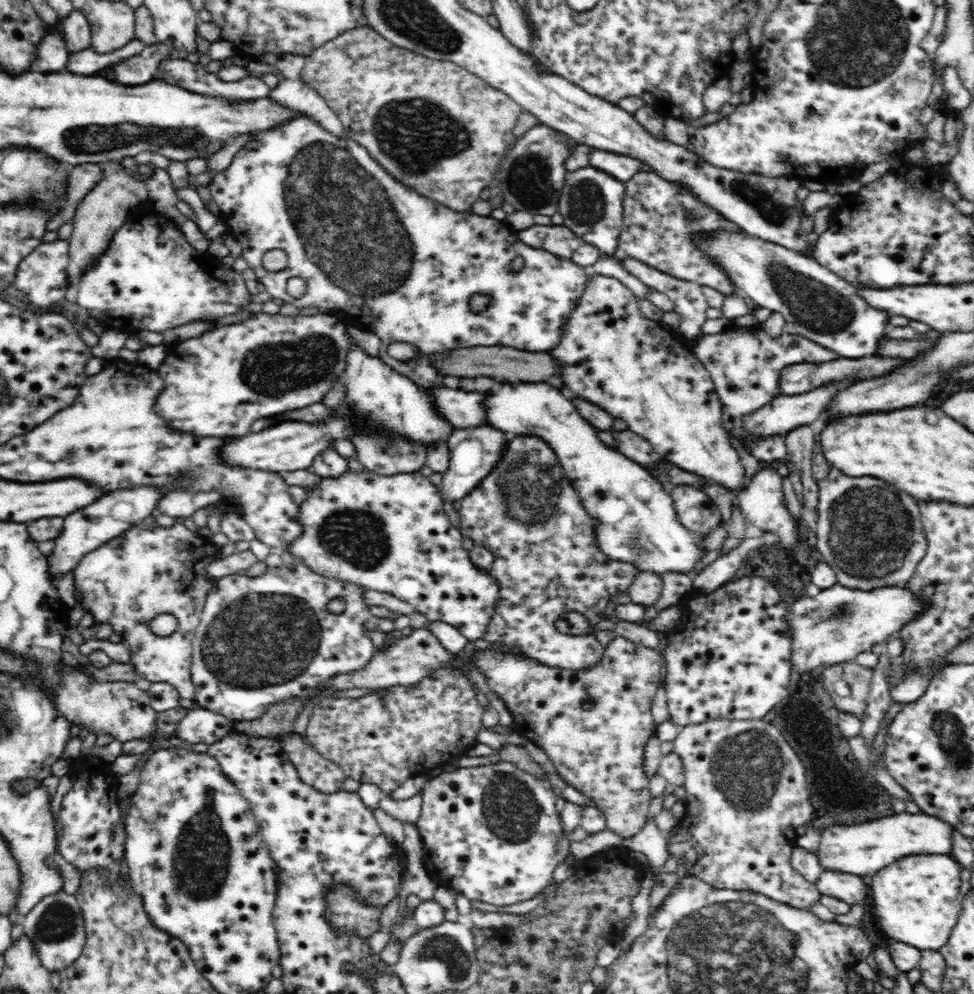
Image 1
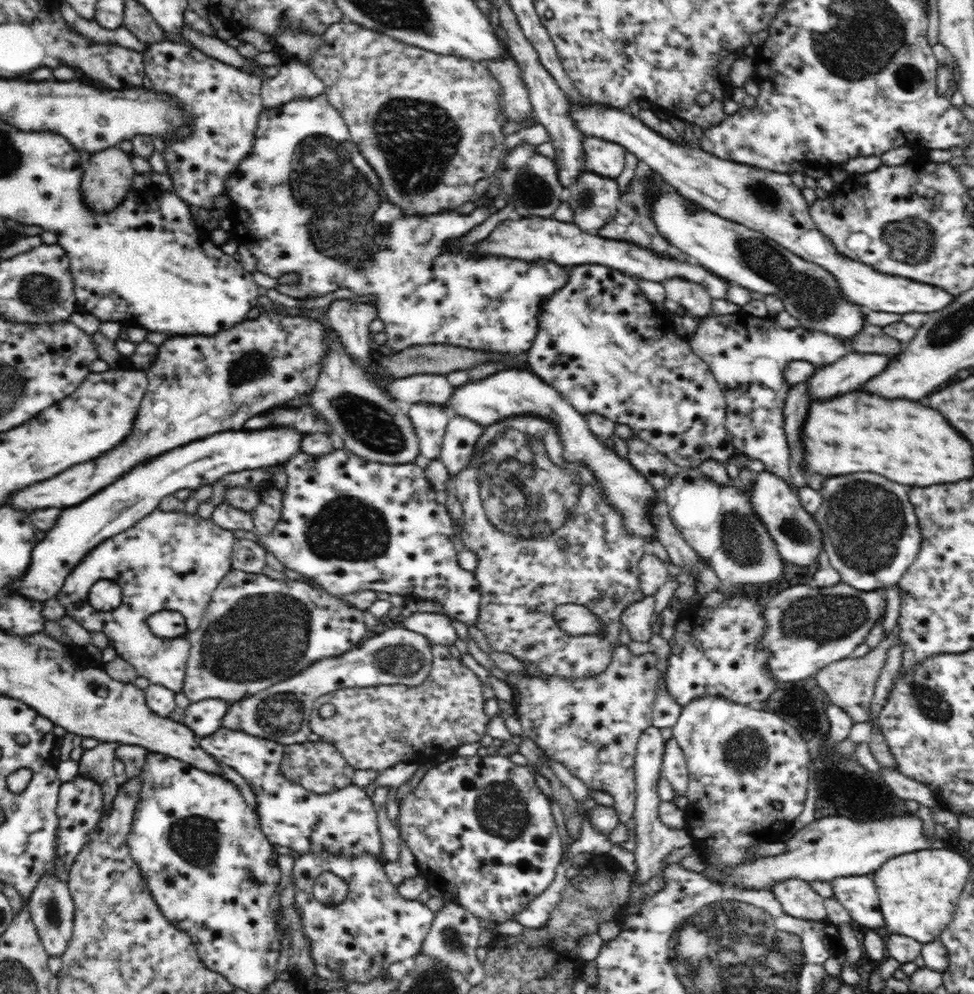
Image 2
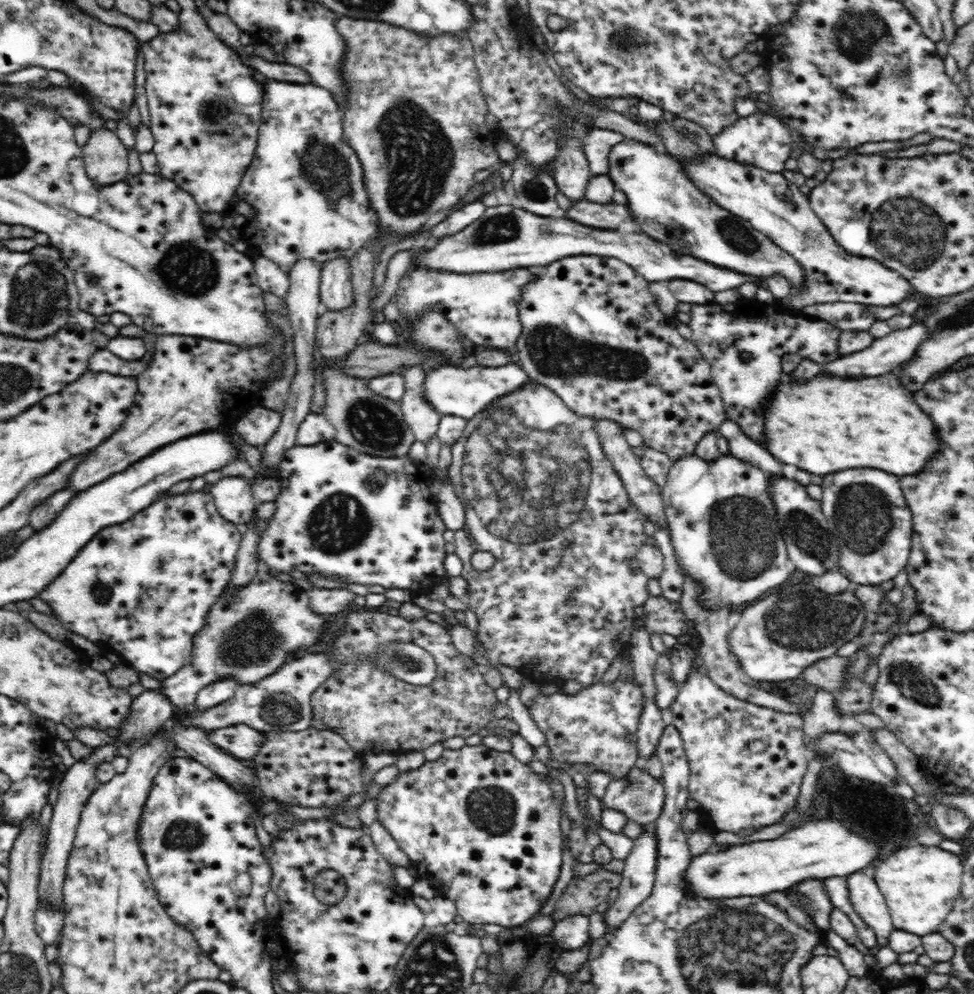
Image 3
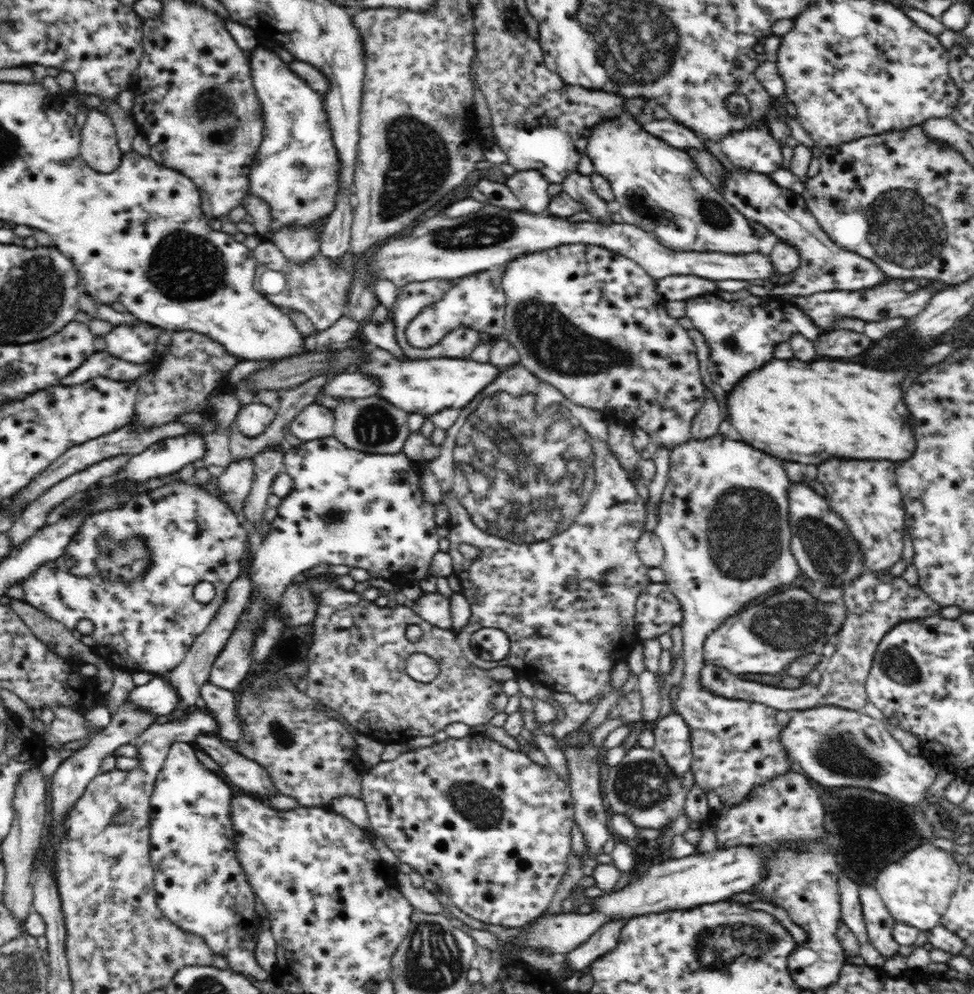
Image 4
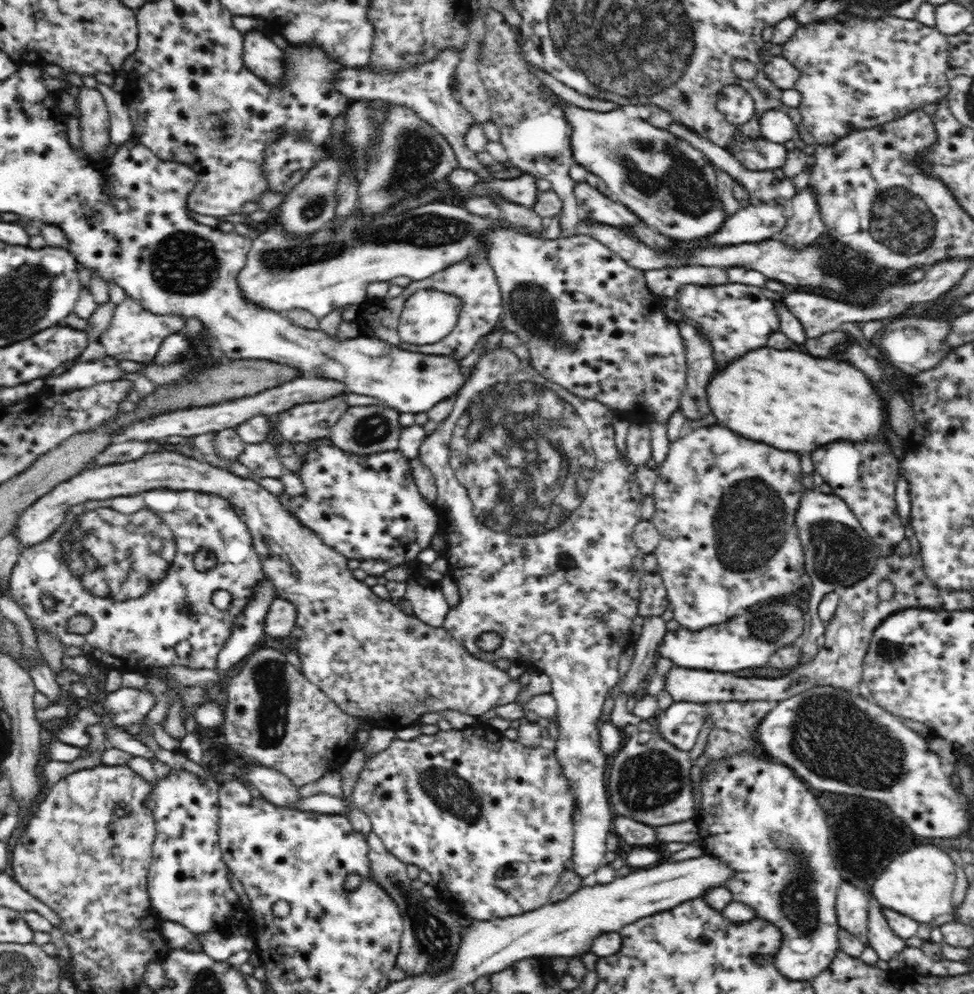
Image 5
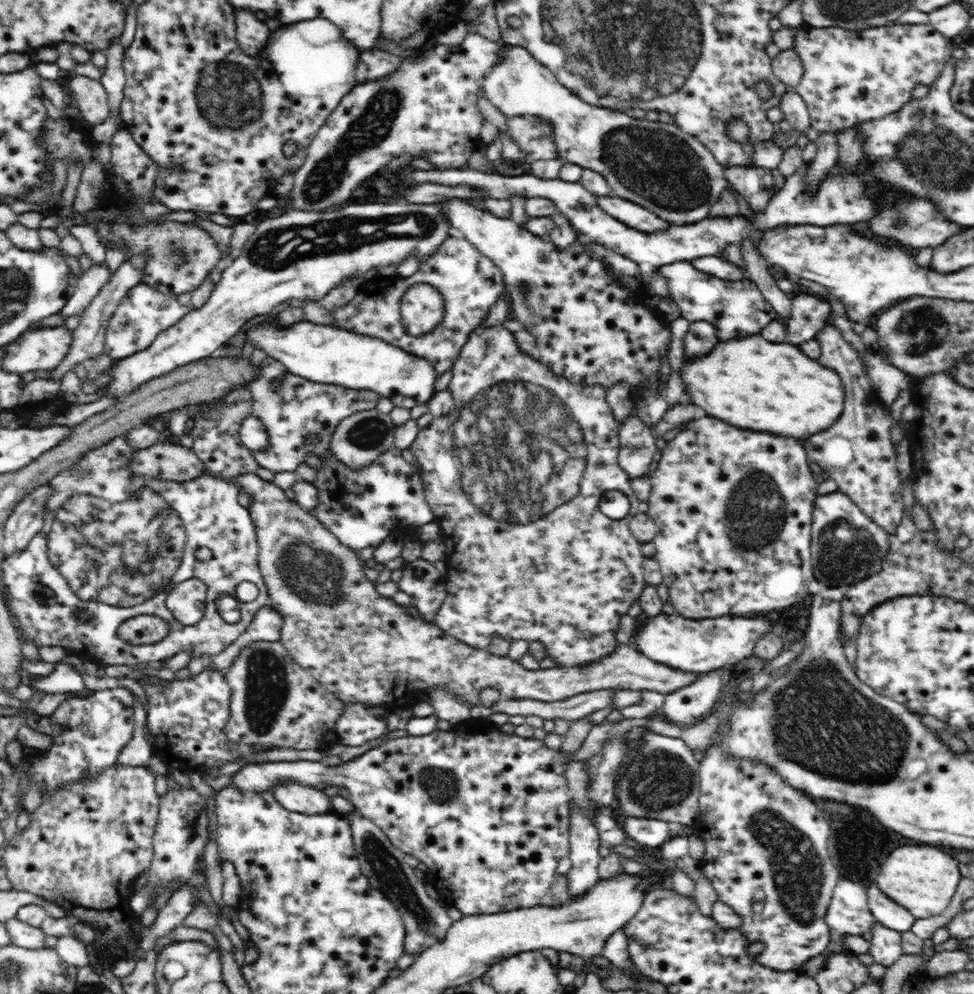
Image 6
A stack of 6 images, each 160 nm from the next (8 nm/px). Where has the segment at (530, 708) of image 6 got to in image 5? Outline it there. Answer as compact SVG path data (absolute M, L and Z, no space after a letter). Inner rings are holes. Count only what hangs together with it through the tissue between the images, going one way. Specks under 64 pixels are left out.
M661 616L644 618L641 634L638 639L633 640L635 652L629 671L620 678L619 684L610 692L609 696L615 699L619 695L632 696L636 693L639 684L650 672L650 668L656 664L658 646L666 632L666 621Z

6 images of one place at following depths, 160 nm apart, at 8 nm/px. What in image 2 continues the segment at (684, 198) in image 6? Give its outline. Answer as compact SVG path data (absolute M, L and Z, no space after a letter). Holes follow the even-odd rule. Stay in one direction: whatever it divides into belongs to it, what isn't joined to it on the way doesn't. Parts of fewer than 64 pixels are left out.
M651 170L653 223L661 236L672 246L678 247L712 274L750 290L754 296L773 294L781 299L784 310L789 312L799 326L806 330L820 330L838 334L846 344L864 328L866 310L842 297L838 279L824 268L807 262L786 247L778 245L761 233L742 224L730 222L710 213L694 202L686 201L671 185Z

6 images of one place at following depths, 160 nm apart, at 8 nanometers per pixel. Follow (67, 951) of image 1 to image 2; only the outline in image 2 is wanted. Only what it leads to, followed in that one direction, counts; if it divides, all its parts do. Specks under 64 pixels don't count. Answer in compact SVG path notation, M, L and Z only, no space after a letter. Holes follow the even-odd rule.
M45 875L38 880L38 886L28 899L27 910L40 935L46 953L50 957L62 957L72 940L74 926L74 903L68 890L68 883L60 881L55 875Z

